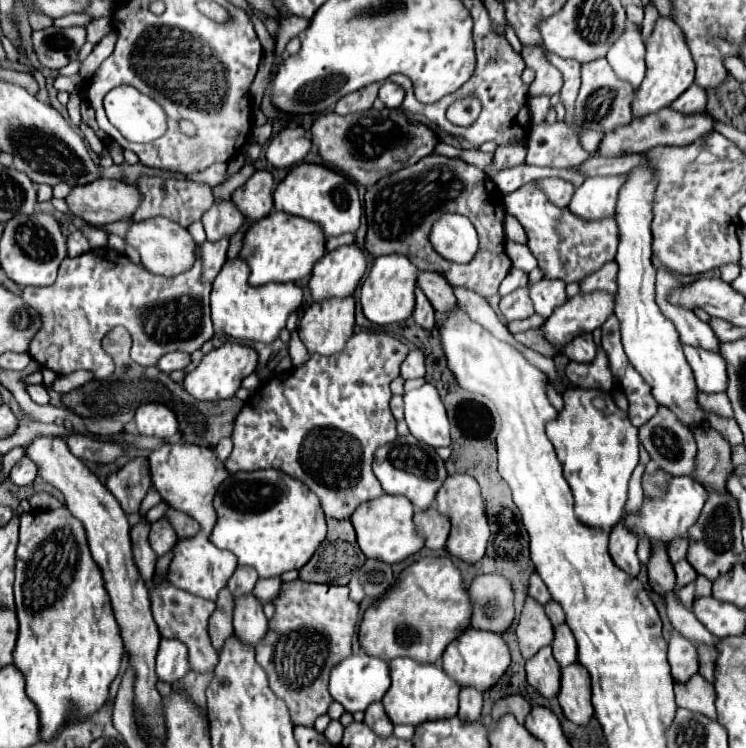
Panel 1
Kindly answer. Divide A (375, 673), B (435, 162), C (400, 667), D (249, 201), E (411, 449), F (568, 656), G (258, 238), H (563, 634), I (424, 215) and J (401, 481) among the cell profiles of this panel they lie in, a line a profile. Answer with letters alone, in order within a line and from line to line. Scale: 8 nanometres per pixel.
A
B I
C
D
E J
F H
G

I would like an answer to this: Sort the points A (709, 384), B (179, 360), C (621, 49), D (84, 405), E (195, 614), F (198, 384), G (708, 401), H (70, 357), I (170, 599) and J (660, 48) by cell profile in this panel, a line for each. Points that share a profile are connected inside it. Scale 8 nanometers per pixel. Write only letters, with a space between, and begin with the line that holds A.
A
B
C
D
E I
F
G
H
J

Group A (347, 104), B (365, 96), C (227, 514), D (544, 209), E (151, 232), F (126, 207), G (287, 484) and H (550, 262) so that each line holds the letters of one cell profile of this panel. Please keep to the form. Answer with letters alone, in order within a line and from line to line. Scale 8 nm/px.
A B
C G
D H
E
F

